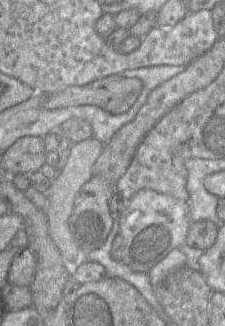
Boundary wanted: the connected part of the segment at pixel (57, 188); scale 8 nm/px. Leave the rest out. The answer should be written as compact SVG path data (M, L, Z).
M94 137L75 143L65 167L51 181L46 192L45 216L51 239L57 246L61 256L70 266L76 265L81 260L81 251L69 229L68 220L72 213L74 201L81 187L92 176L92 167L103 150L104 144Z

